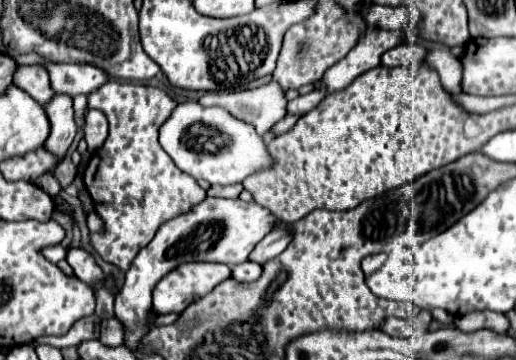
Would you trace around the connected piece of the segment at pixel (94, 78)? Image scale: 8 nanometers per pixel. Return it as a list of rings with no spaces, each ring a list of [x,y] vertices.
[[[47,65],[51,87],[55,93],[63,93],[69,97],[91,95],[95,89],[107,83],[107,73],[91,65]]]

